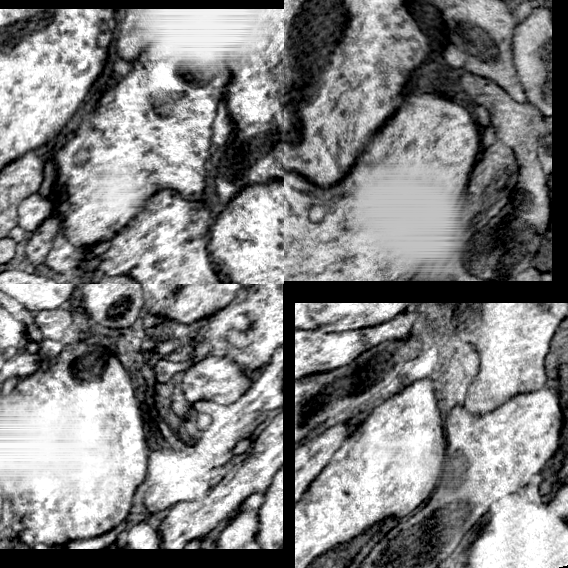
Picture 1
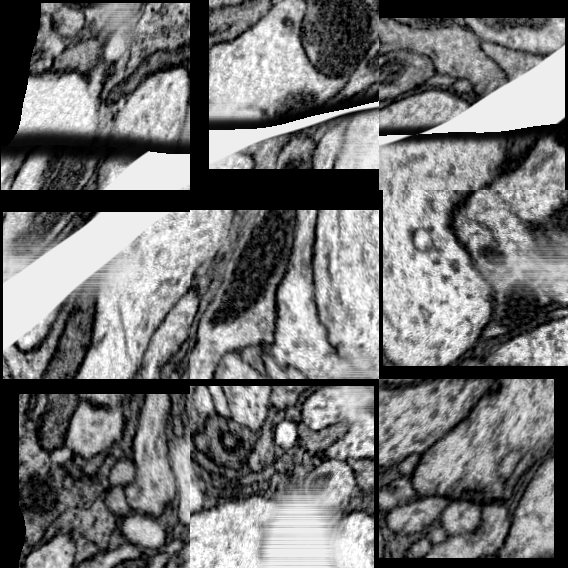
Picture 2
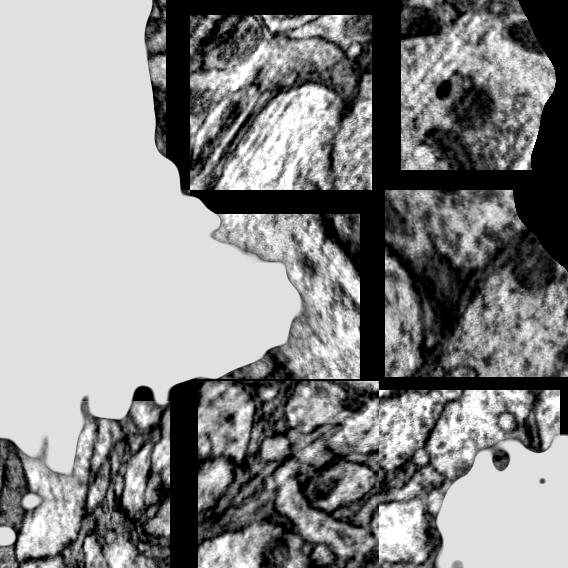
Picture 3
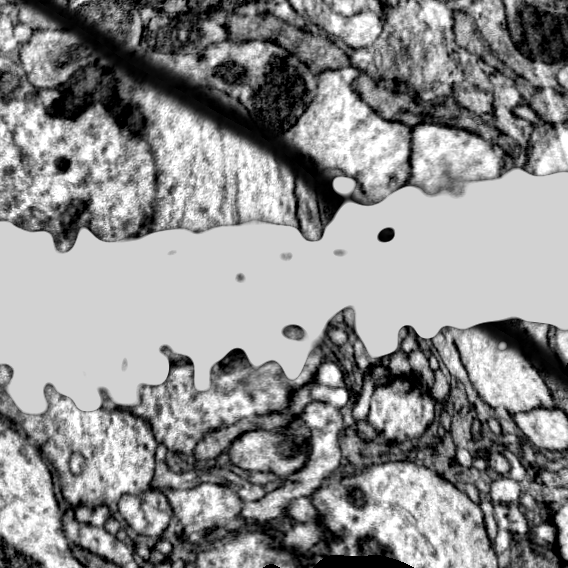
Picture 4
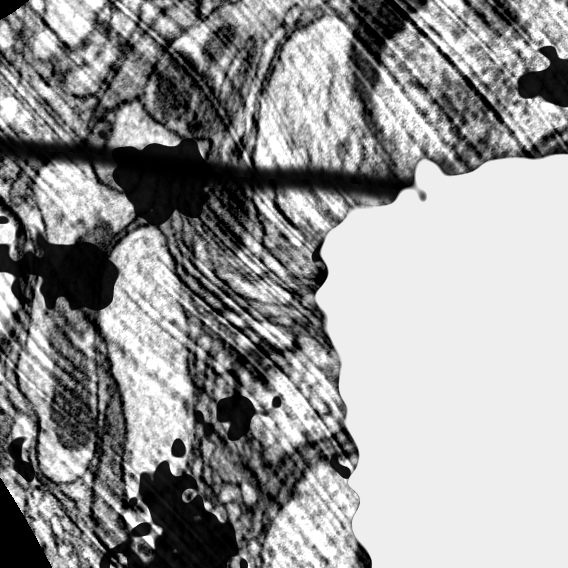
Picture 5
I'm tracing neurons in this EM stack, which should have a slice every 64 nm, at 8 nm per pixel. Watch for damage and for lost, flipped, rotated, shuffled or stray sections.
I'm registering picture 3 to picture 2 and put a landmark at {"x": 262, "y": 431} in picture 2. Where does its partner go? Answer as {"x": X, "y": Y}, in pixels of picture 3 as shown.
{"x": 247, "y": 453}

